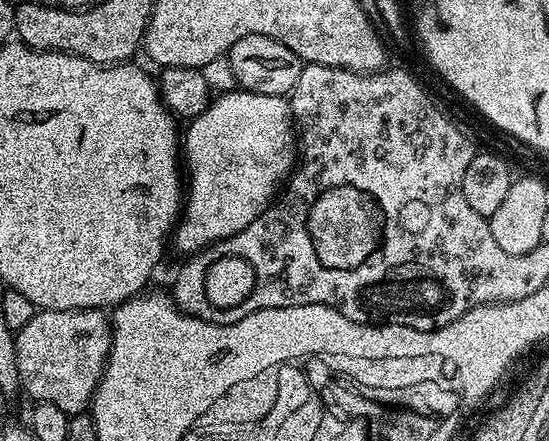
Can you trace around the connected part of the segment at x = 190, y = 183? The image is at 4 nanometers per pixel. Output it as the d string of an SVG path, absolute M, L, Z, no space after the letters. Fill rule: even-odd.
M246 91L218 94L201 115L190 118L191 125L181 137L181 157L185 162L185 200L173 230L173 249L190 255L214 241L237 235L276 200L297 165L297 126L287 97Z

